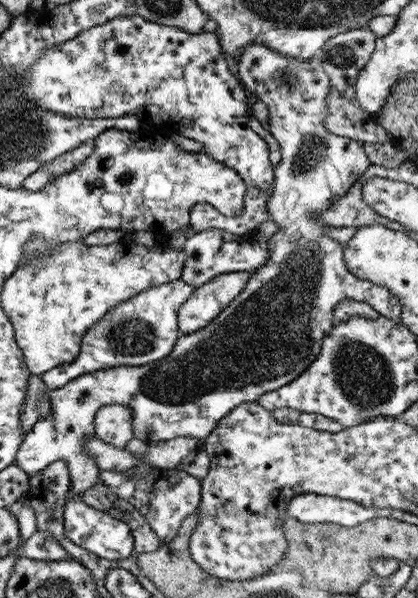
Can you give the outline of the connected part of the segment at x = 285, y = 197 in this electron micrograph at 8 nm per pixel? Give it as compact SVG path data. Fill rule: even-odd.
M256 43L256 45L246 47L244 53L233 62L235 64L235 71L238 72L239 77L242 77L242 82L245 83L246 89L250 90L250 92L256 92L258 98L268 106L268 111L270 112L270 126L268 125L266 127L270 130L272 136L278 141L281 150L280 163L274 168L272 195L270 195L268 203L266 203L266 208L271 214L273 221L280 227L268 243L265 243L268 252L270 252L268 261L266 261L262 267L258 267L258 269L254 269L254 271L251 272L250 279L248 280L248 283L246 283L245 291L242 292L237 299L234 299L232 303L228 304L224 311L222 311L212 323L197 332L180 335L176 347L164 360L141 366L122 366L118 368L98 370L97 372L82 375L77 377L77 379L69 381L65 387L50 391L48 396L50 396L52 413L50 413L48 417L39 417L30 432L28 432L27 438L22 443L22 447L18 449L16 465L20 467L22 471L26 471L28 475L36 475L36 473L41 472L42 469L46 469L50 463L56 463L56 461L64 461L64 463L66 463L66 467L68 467L69 471L70 489L68 489L68 499L66 499L66 507L64 507L64 532L66 532L68 539L72 540L72 543L77 546L96 553L96 555L102 559L115 561L116 563L130 557L132 549L134 549L134 534L132 534L132 530L130 530L130 524L124 523L124 521L116 519L111 515L104 513L104 511L90 507L90 505L82 499L82 495L87 493L88 488L94 486L100 479L101 470L98 465L96 465L96 461L94 461L90 455L86 455L84 444L86 444L86 440L90 440L90 438L95 435L94 428L96 427L96 415L103 406L116 404L128 407L131 411L133 435L136 439L141 439L144 442L150 443L171 440L175 437L196 437L200 440L205 440L210 437L210 434L214 431L214 428L217 427L218 423L228 416L229 412L232 412L234 408L237 408L238 405L246 402L256 402L260 396L264 395L264 393L274 391L283 385L288 385L290 381L294 381L296 377L302 375L302 373L310 367L310 364L316 360L316 357L321 350L324 336L326 336L326 334L334 328L334 324L336 324L334 319L334 308L336 308L336 304L342 301L342 298L350 298L359 302L366 302L374 309L374 312L377 315L382 314L382 316L394 319L401 317L402 305L400 305L398 297L396 297L388 287L384 287L384 285L376 285L374 282L363 280L362 278L356 277L353 273L350 273L343 260L344 244L338 243L338 241L334 241L334 239L330 239L330 237L328 237L328 228L330 226L322 226L317 221L317 215L322 211L329 209L330 206L334 206L334 202L336 202L338 198L344 196L344 194L350 190L350 187L354 185L354 182L365 179L366 170L368 170L368 166L371 164L371 161L368 161L360 142L350 140L349 137L336 135L336 133L330 133L330 131L328 131L323 125L324 119L329 113L326 98L330 92L330 85L329 78L326 76L326 71L324 71L322 65L320 65L319 58L312 57L312 59L308 59L308 61L298 61L298 59L282 57L280 53L276 53L276 51L272 51L272 49L268 49L268 47ZM288 71L292 73L292 77L295 77L295 79L290 82L286 81L285 77L282 75L282 73L288 73Z

